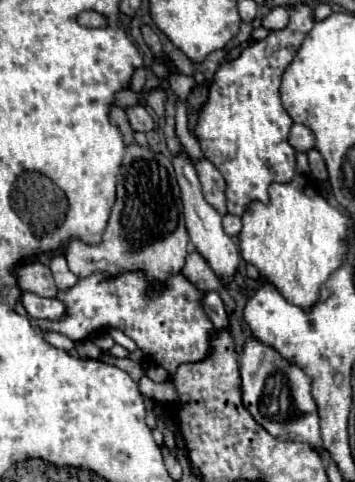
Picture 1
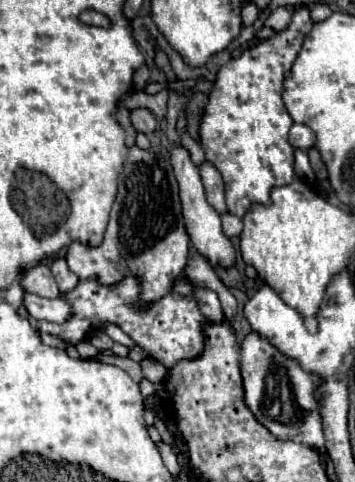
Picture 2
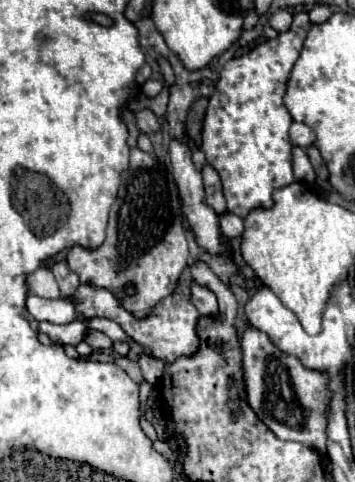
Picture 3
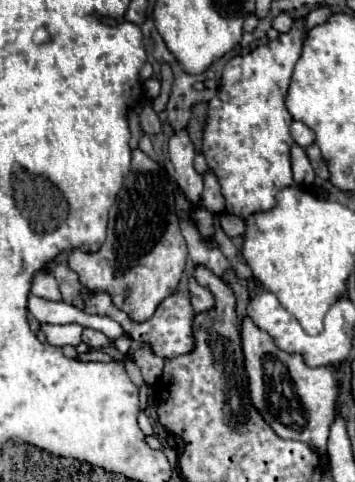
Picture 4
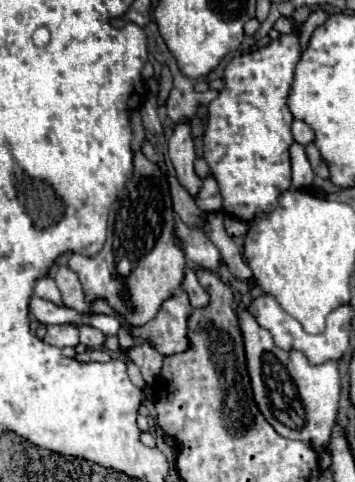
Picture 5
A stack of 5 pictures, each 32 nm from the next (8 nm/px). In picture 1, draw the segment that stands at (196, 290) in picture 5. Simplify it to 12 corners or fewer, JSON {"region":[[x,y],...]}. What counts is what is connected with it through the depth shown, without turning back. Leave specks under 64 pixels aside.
{"region":[[206,292],[202,304],[216,330],[230,330],[230,318],[218,292]]}

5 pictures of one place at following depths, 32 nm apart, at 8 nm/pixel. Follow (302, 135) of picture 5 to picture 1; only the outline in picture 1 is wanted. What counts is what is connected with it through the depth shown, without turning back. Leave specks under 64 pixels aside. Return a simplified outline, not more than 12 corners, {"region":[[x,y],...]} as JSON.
{"region":[[304,124],[290,128],[288,142],[296,152],[316,146],[312,130]]}

